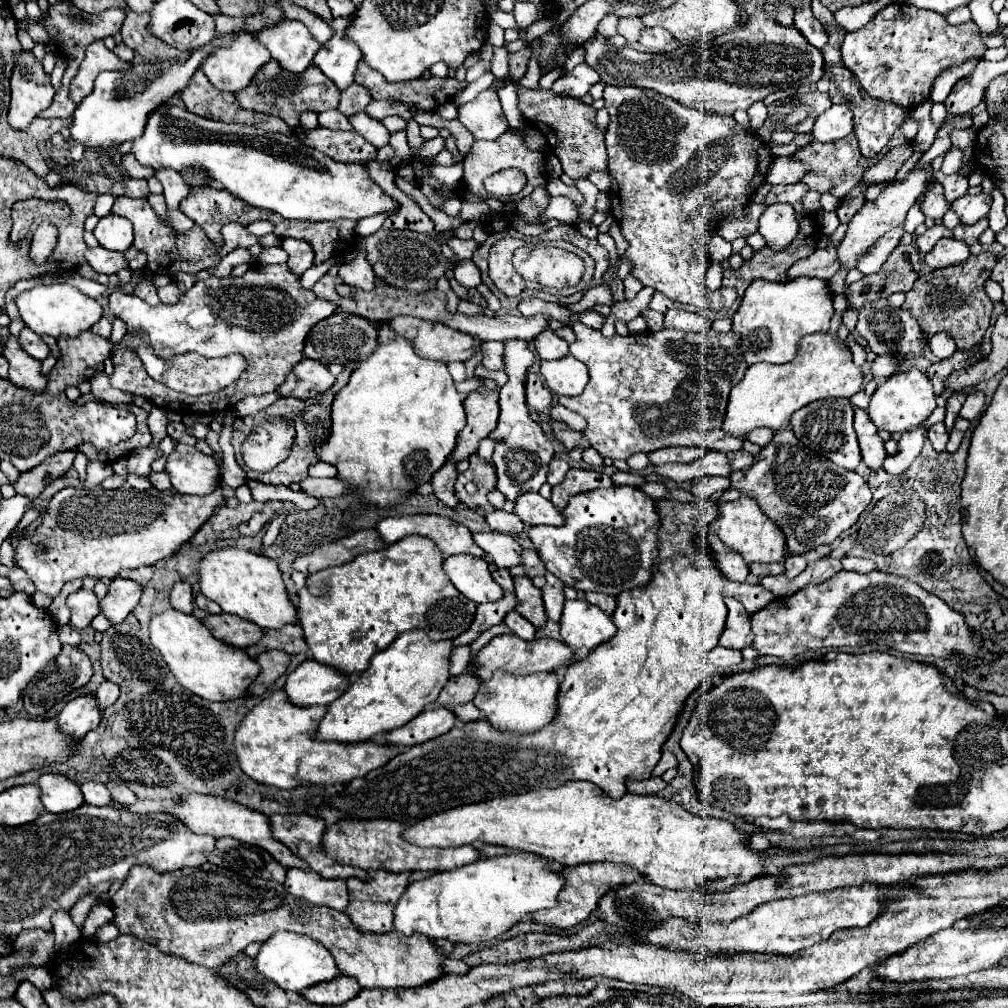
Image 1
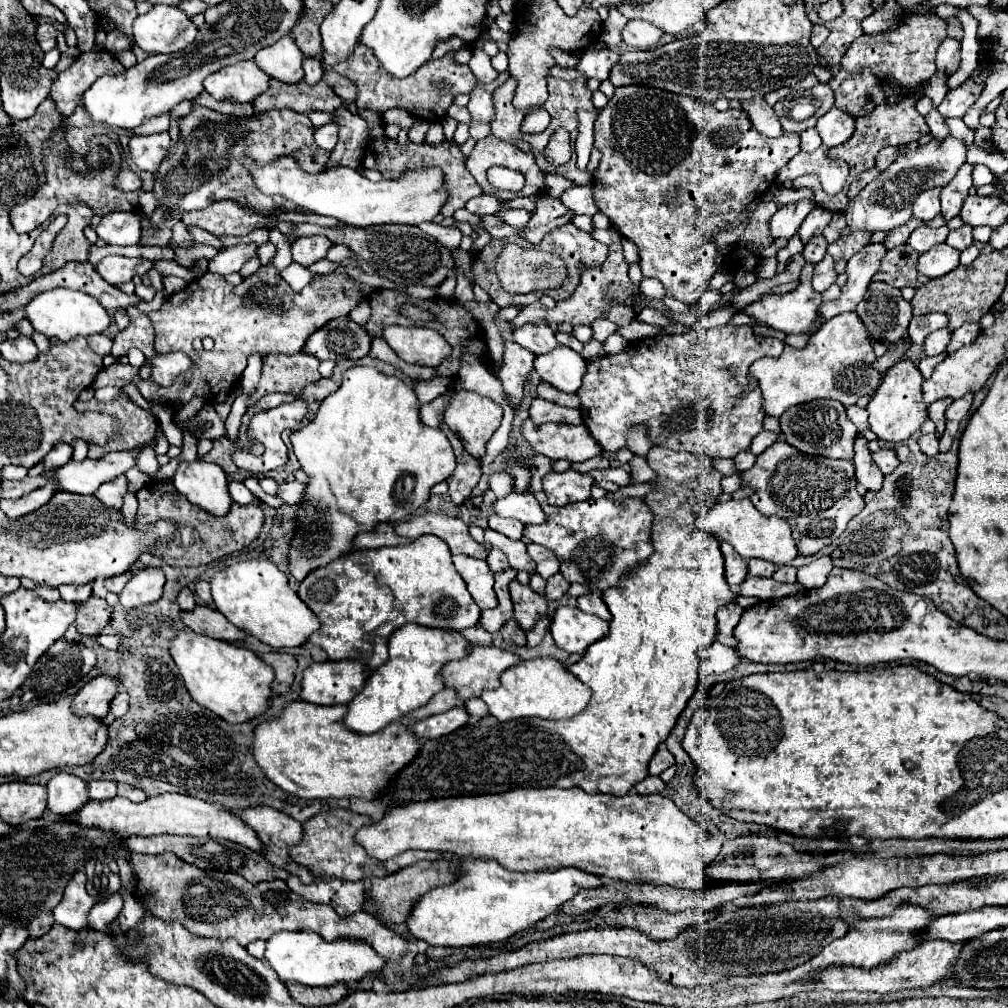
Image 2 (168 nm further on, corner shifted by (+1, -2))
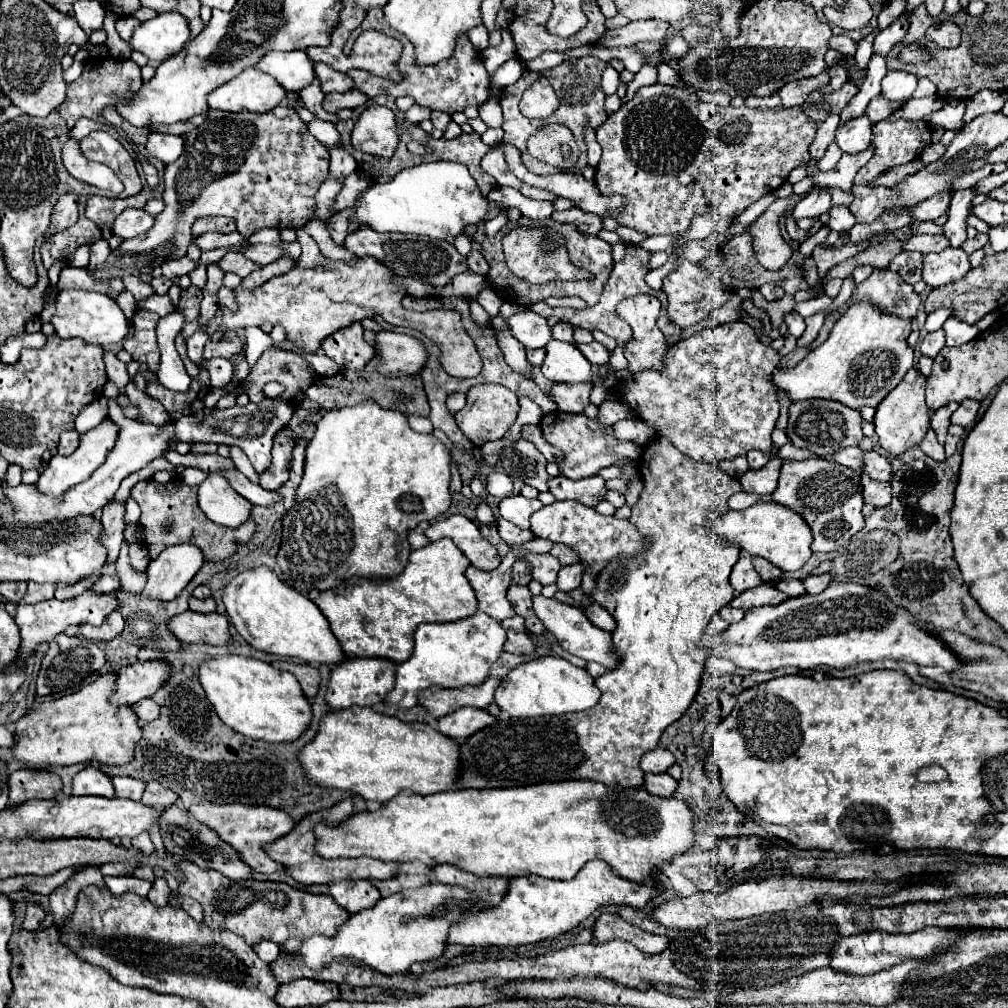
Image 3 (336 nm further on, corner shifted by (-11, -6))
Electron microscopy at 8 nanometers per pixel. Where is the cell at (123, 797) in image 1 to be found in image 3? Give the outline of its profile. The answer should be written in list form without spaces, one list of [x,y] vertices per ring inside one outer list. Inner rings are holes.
[[[147,782],[147,790],[141,802],[147,806],[155,806],[155,808],[167,808],[177,802],[177,794],[173,790],[167,790],[159,782]]]

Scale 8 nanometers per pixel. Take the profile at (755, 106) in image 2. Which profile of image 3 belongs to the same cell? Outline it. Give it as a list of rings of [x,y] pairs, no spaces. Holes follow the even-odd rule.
[[[771,94],[771,96],[751,96],[745,100],[747,106],[751,108],[781,108],[781,98],[779,94]]]

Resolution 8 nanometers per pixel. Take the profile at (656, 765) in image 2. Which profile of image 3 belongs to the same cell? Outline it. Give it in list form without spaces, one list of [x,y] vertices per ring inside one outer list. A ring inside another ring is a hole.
[[[657,746],[655,750],[649,750],[647,754],[643,754],[643,760],[639,762],[641,770],[651,772],[651,774],[667,772],[667,768],[673,766],[673,764],[675,764],[675,756],[663,746]]]

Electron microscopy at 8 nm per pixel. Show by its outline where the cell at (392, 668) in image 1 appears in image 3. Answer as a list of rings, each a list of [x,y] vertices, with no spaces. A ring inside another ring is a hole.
[[[475,612],[469,618],[447,624],[421,624],[415,630],[415,652],[407,662],[397,666],[395,686],[385,702],[399,708],[413,708],[417,702],[417,692],[429,686],[460,689],[481,684],[503,650],[505,634],[507,632],[499,626],[499,622],[483,612]]]

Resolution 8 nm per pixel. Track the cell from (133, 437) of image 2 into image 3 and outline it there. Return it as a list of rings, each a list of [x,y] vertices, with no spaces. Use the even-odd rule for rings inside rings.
[[[133,382],[127,386],[127,398],[129,398],[133,404],[137,404],[137,408],[139,408],[139,418],[137,418],[137,422],[163,426],[163,424],[169,420],[169,414],[165,412],[165,408],[163,408],[157,400],[149,398],[145,392],[137,390]]]

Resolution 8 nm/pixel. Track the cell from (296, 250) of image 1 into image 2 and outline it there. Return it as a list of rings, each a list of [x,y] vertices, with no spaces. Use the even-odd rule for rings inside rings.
[[[305,236],[305,238],[297,238],[293,242],[293,246],[291,246],[293,262],[297,262],[301,266],[311,266],[311,264],[319,262],[321,258],[325,258],[329,246],[331,246],[331,242],[325,236]]]

